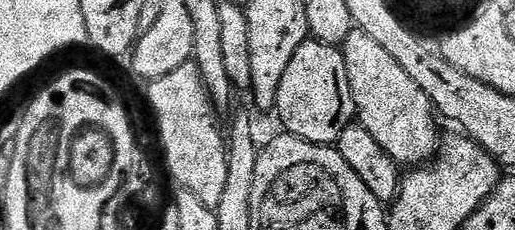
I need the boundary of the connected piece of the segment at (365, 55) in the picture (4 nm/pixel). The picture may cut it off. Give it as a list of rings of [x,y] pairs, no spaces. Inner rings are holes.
[[[354,27],[353,32],[347,34],[341,53],[347,62],[347,82],[351,82],[359,123],[399,166],[428,165],[439,151],[439,139],[438,117],[427,94],[419,90],[407,70],[403,70],[403,66],[399,66],[399,62],[395,62],[395,58],[362,28]]]

